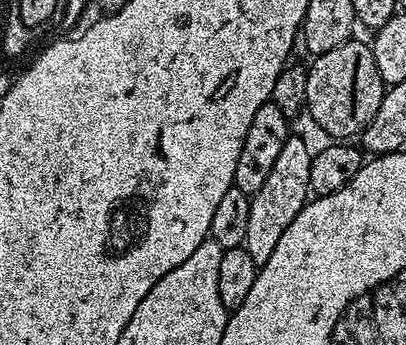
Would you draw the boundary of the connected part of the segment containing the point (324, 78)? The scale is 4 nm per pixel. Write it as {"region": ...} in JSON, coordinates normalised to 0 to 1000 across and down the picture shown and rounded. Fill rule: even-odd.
{"region":[[[860,119],[845,125],[823,142],[813,142],[803,154],[776,162],[776,168],[766,174],[768,197],[761,200],[759,220],[754,220],[749,229],[749,287],[754,296],[759,296],[759,322],[764,330],[768,330],[771,351],[778,354],[803,388],[818,391],[808,397],[815,397],[828,409],[857,409],[869,400],[865,391],[884,394],[889,383],[894,383],[897,371],[904,368],[914,345],[919,345],[919,339],[924,339],[924,333],[931,328],[931,316],[941,304],[941,281],[946,278],[951,261],[951,243],[933,217],[931,188],[924,186],[921,154],[916,151],[914,133],[909,133],[904,122],[899,122],[899,128],[877,122],[879,119]]]}

